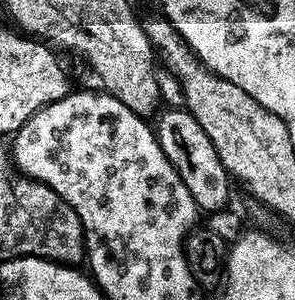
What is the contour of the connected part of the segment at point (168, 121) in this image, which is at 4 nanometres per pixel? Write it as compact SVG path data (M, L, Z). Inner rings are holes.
M166 108L157 115L157 118L158 123L155 121L152 129L158 137L160 148L164 156L168 156L172 168L176 168L180 180L184 180L184 188L192 192L192 200L198 205L199 211L227 209L229 202L226 201L230 198L232 179L221 163L207 133L196 122L196 117L185 108Z

